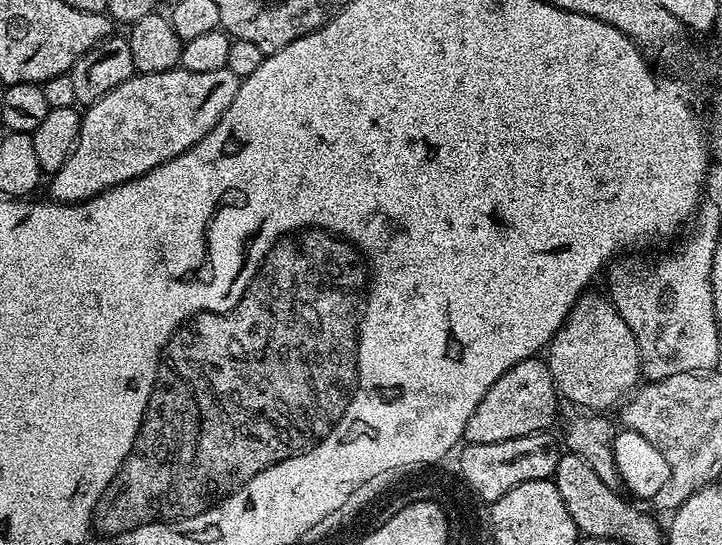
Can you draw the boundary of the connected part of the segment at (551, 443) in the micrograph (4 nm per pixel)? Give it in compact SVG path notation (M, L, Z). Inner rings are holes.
M547 431L526 434L522 438L510 438L506 442L489 444L465 443L459 449L459 479L472 481L478 493L484 496L499 498L500 492L510 492L522 482L551 480L556 475L556 467L562 455L561 445Z

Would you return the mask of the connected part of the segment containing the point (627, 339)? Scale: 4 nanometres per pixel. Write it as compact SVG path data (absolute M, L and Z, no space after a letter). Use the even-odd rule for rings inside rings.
M592 295L581 296L572 307L546 349L546 363L563 399L565 396L577 404L577 409L604 414L607 408L615 409L641 383L642 361L638 342L617 314L616 305L607 295Z

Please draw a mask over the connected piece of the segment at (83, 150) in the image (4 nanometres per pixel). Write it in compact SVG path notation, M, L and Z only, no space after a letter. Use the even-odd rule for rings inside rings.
M177 66L158 74L142 72L122 82L122 86L114 86L110 94L83 109L74 150L63 166L51 173L51 199L78 204L190 150L226 114L226 106L238 94L240 81L241 77L229 68L194 74Z

